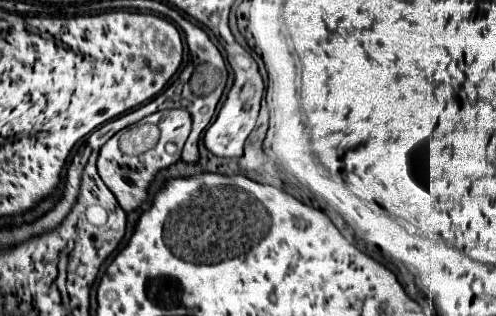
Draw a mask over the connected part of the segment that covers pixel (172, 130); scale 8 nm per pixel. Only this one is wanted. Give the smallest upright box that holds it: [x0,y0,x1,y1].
[98,109,192,213]

